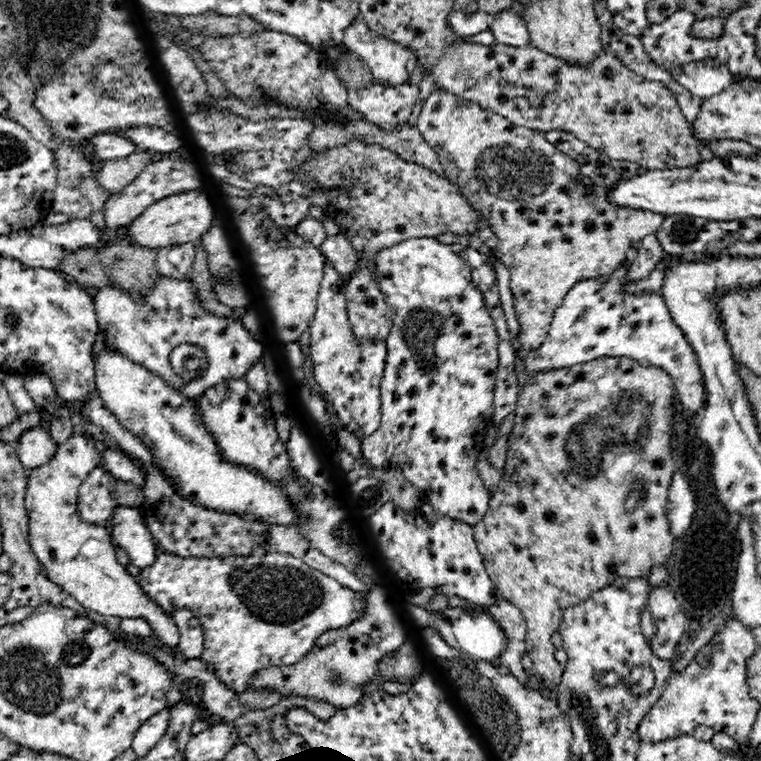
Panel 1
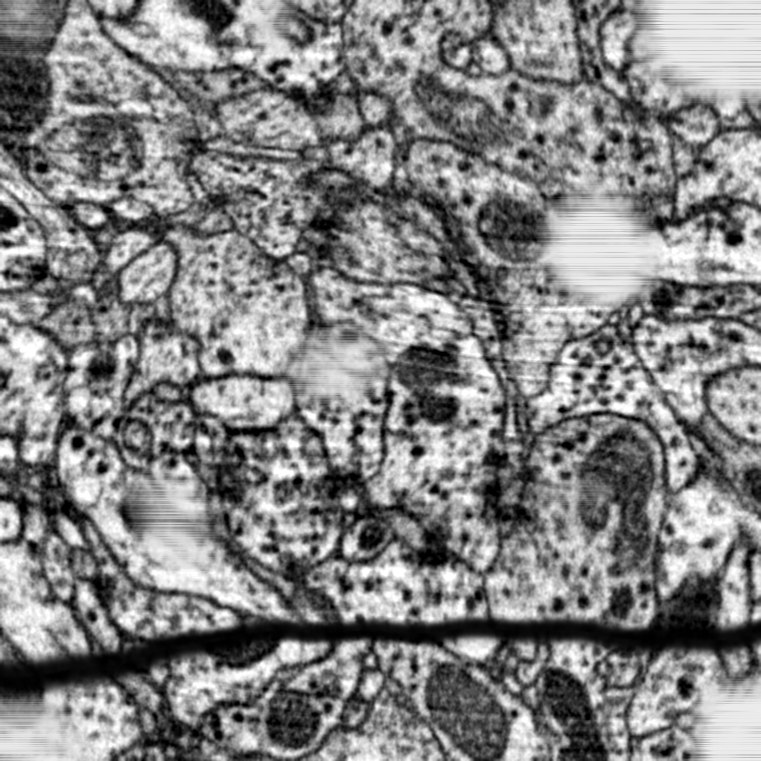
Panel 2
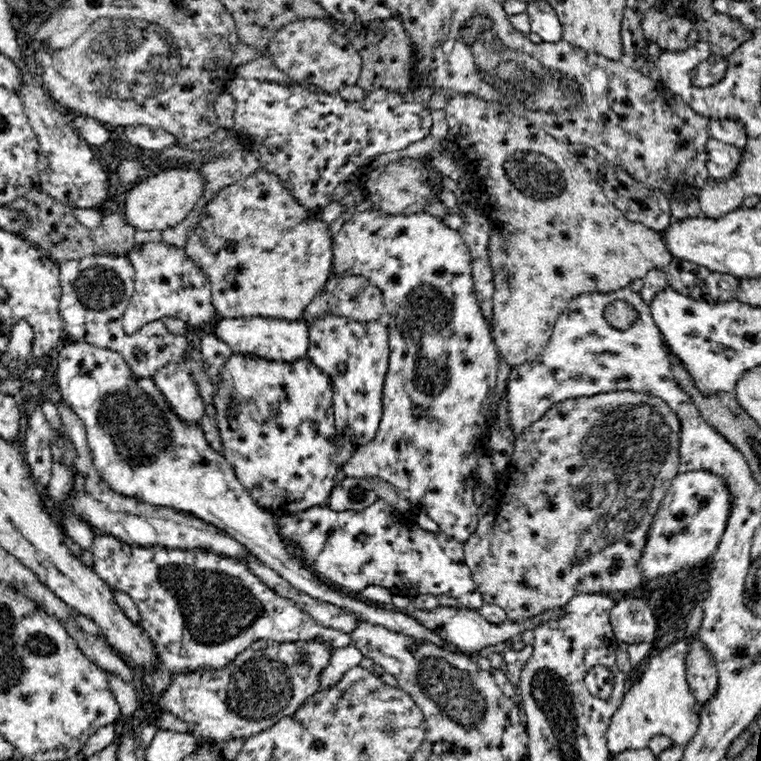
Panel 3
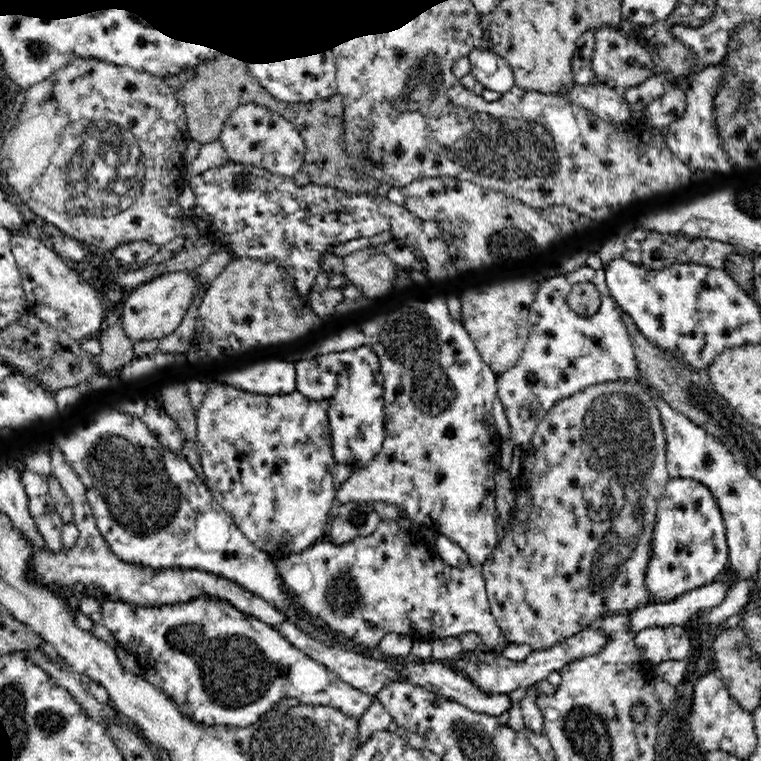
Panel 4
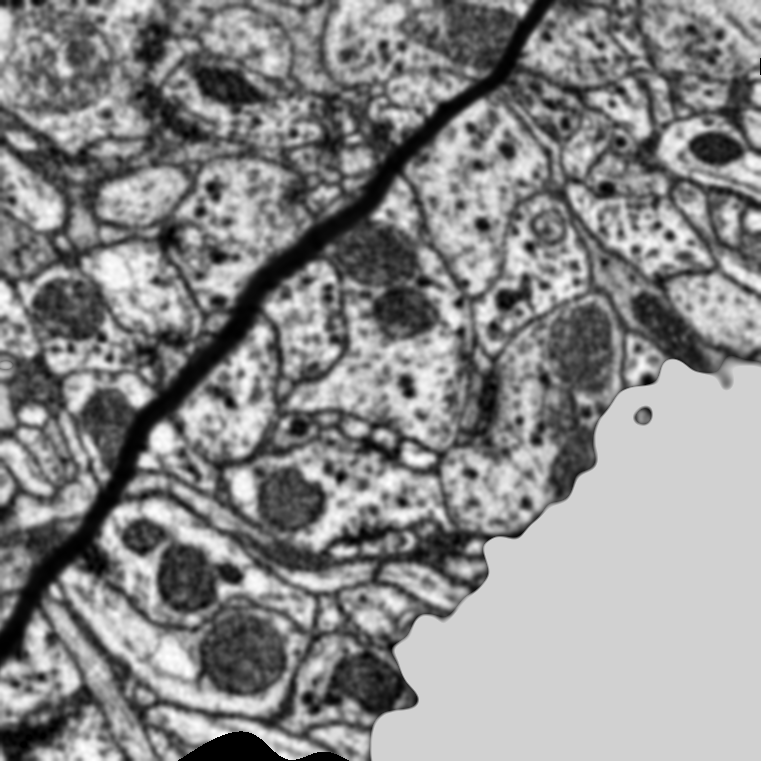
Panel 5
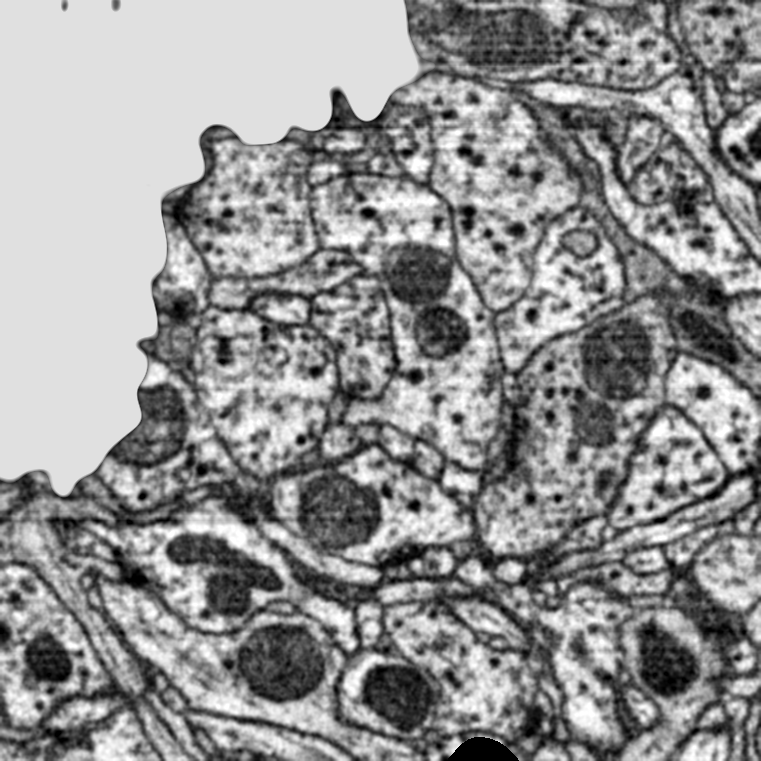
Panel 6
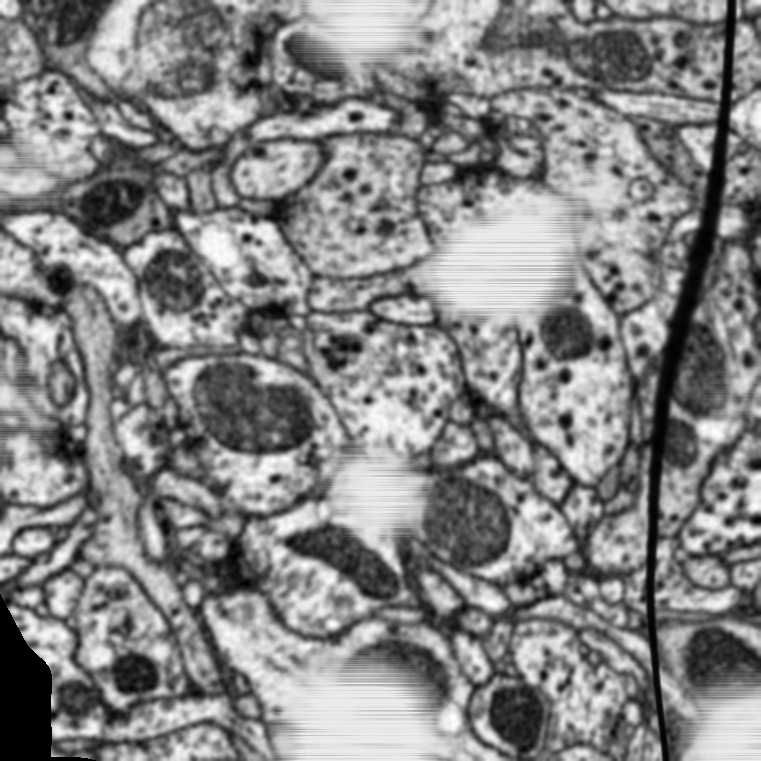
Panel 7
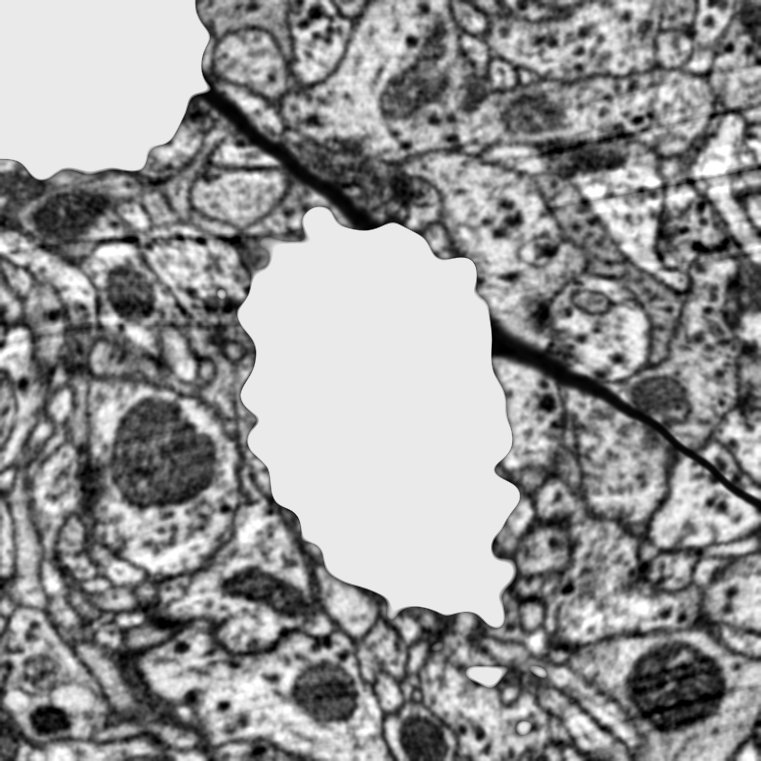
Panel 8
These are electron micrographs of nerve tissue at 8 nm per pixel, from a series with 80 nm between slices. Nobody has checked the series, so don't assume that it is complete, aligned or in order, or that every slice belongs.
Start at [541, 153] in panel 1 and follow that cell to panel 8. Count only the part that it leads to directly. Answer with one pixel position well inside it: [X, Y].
[493, 214]

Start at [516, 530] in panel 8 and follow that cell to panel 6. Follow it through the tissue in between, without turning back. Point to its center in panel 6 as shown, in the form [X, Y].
[464, 485]

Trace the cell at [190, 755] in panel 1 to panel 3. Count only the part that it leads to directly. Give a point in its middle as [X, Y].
[166, 748]

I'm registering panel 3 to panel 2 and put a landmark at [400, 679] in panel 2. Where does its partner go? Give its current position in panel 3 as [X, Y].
[379, 655]

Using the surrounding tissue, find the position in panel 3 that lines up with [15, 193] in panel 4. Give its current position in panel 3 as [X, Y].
[38, 71]

